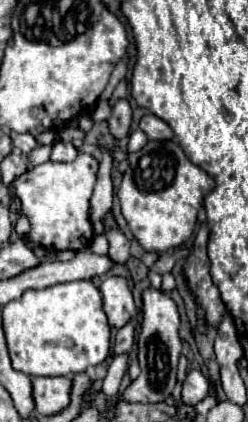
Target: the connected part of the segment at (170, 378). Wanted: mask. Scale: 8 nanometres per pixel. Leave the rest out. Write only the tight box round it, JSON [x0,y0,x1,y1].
[121,288,181,404]

